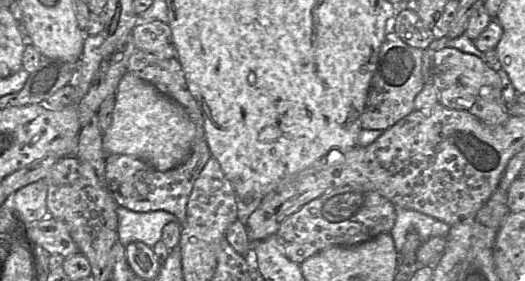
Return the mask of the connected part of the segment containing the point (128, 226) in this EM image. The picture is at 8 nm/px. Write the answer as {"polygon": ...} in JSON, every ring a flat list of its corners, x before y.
{"polygon":[[118,205,116,213,118,240,123,246,131,242,143,242,153,248,162,240,163,227,170,222,177,222,175,215,164,210,135,212]]}

